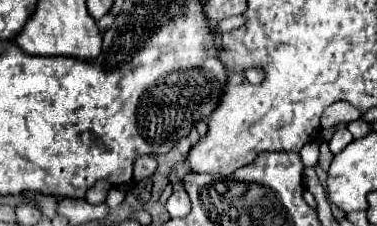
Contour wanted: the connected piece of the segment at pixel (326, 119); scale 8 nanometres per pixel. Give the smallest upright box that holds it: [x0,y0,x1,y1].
[321,101,361,129]

